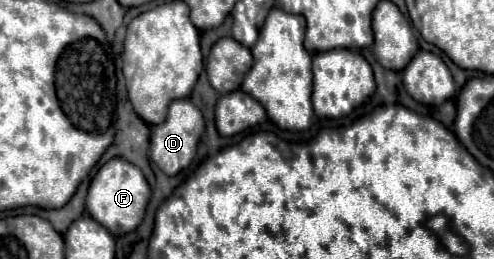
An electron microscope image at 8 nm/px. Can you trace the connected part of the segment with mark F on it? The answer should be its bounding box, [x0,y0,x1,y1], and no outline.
[85,157,151,235]

